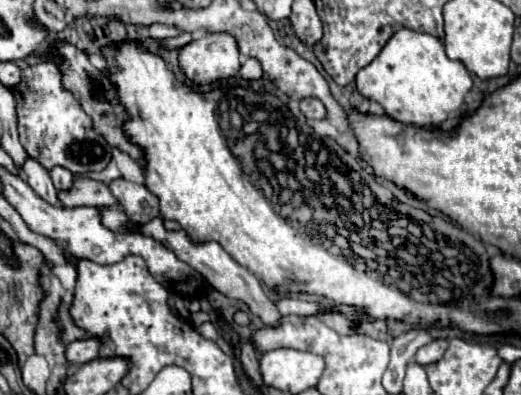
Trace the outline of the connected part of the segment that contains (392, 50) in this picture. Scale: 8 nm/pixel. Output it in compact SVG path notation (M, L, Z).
M400 29L378 57L358 71L356 89L366 99L380 103L384 113L394 121L414 127L430 127L446 121L450 113L462 111L466 95L472 89L472 77L460 61L446 57L444 43L438 37Z

